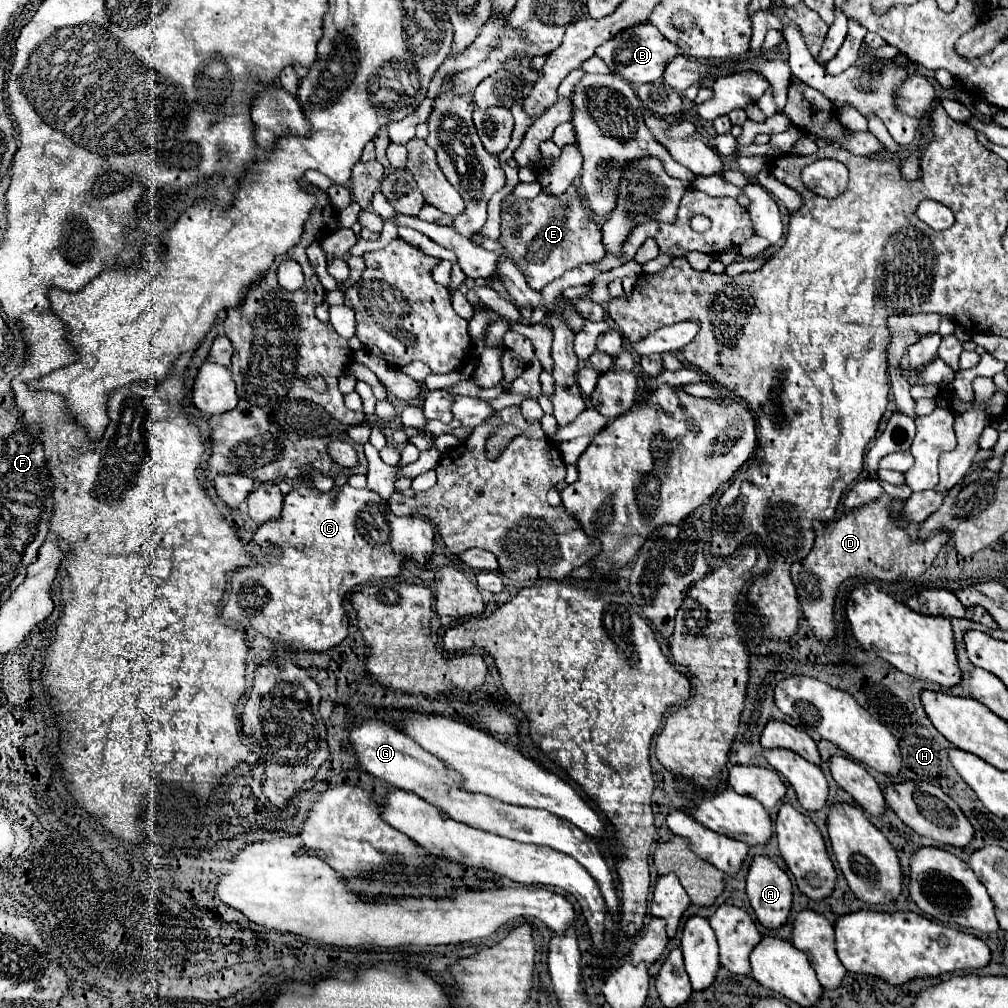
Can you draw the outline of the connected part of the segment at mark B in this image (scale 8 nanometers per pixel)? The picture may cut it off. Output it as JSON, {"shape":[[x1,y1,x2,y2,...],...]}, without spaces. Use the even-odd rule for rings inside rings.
{"shape":[[638,24,636,28,630,28,628,32,620,32,620,36,614,36,612,40,604,42,600,48,596,48,596,54,606,62,610,72,620,74,620,78,628,80,630,84,648,84,662,78,664,66,668,64,668,60,672,60,678,54,678,48,670,40,662,38,656,26]]}

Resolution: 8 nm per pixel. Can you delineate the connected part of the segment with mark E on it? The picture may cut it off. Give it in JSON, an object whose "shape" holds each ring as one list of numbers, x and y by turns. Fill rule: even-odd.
{"shape":[[574,186,560,196,542,190,542,194,538,194,534,200,518,200,514,194,510,194,506,202,508,206,518,204,520,210,518,218,514,218,514,214,502,214,502,234,498,242,518,264,530,288,542,290,566,270,580,264,596,264,604,258,606,252,602,246,602,230,584,208,584,200]]}

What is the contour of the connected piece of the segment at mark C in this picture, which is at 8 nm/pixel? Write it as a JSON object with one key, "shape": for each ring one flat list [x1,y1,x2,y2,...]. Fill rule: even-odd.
{"shape":[[344,484,328,494,318,494,312,486,300,486,284,498,282,518,262,524,252,540,264,550,264,556,232,574,230,598,222,616,240,622,244,628,254,628,276,644,306,652,324,652,348,636,348,616,342,608,344,596,358,584,397,577,402,560,414,560,418,564,428,562,434,546,434,528,420,516,394,516,388,502,366,488,356,490]]}

